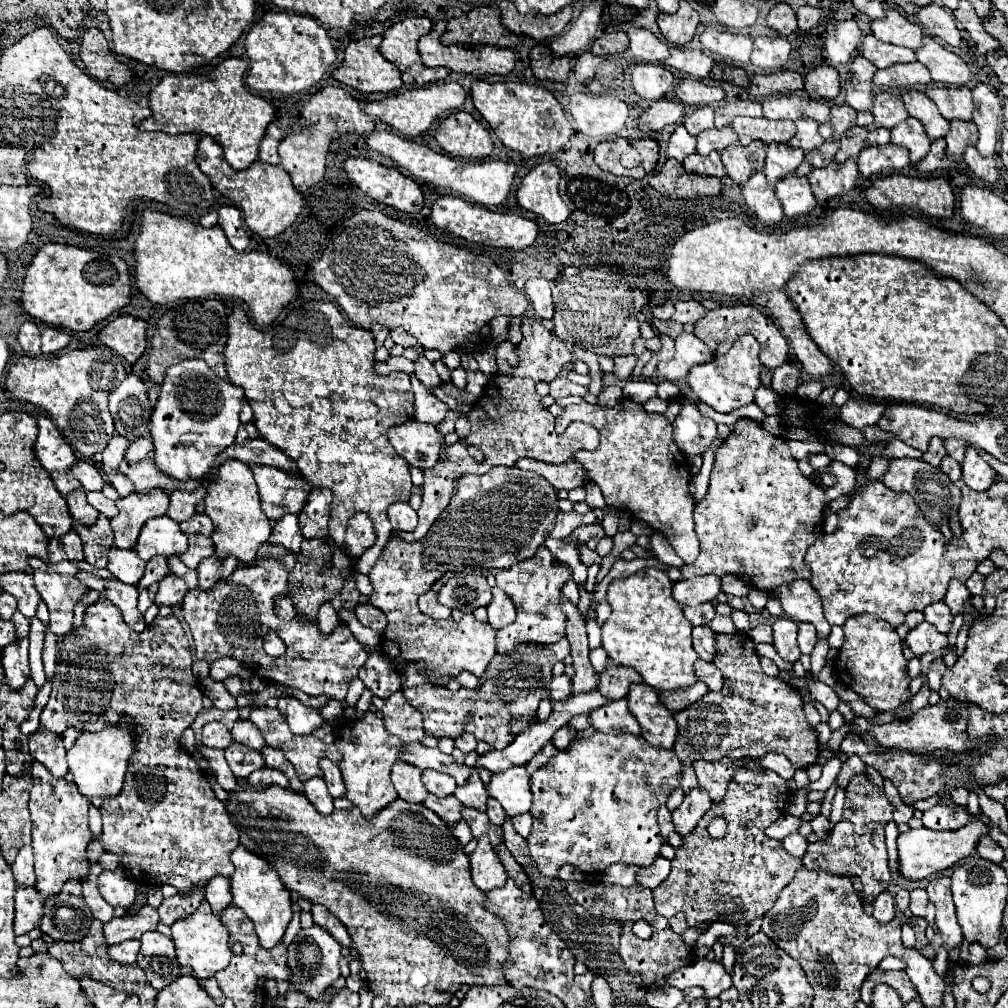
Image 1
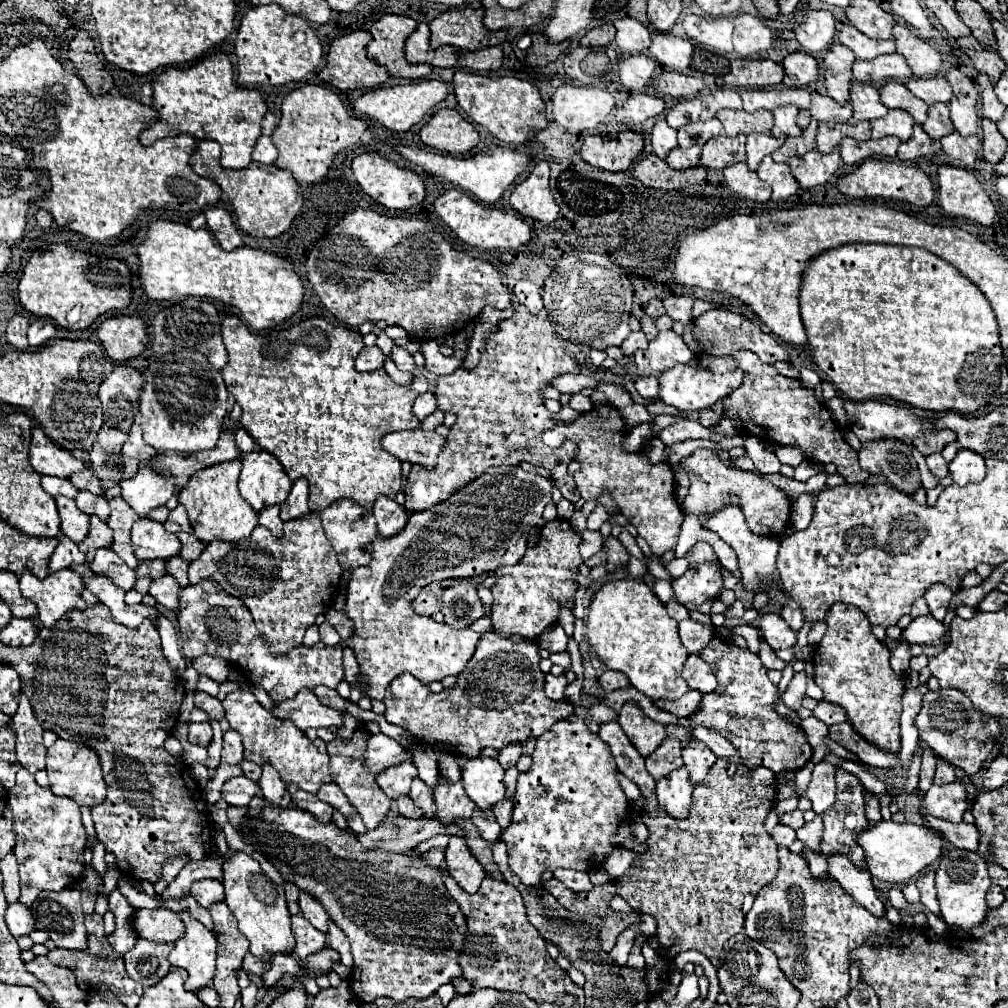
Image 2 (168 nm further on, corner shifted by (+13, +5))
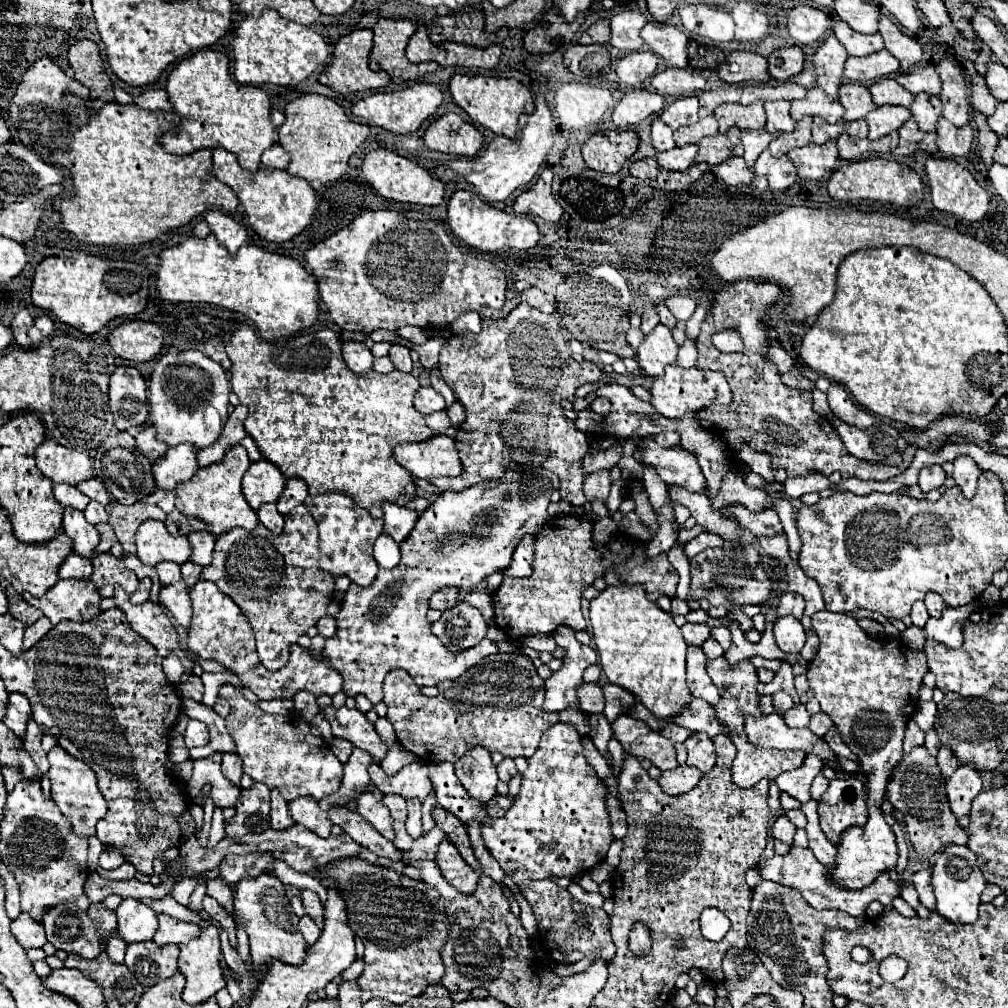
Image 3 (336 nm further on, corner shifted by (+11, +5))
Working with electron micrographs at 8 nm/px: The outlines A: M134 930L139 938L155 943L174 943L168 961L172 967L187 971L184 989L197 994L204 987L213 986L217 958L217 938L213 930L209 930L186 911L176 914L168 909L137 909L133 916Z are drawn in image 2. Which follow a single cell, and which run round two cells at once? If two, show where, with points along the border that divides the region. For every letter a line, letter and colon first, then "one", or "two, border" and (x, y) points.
A: two, border (180, 914), (179, 918), (184, 926), (184, 934), (174, 943)

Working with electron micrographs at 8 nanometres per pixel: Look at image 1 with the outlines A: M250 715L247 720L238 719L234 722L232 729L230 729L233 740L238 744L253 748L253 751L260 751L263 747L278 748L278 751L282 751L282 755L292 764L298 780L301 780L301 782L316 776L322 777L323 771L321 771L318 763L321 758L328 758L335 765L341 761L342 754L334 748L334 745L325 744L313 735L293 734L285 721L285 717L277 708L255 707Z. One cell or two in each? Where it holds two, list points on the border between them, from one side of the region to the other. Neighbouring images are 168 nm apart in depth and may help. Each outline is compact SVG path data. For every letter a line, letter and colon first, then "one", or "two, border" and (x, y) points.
A: two, border (248, 718), (260, 732), (266, 746)

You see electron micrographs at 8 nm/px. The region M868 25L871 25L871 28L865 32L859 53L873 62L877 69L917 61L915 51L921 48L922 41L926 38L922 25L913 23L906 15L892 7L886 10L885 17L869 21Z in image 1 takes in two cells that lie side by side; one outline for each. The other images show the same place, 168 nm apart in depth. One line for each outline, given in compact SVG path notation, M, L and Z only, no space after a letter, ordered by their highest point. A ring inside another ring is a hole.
M892 7L886 10L885 17L869 21L868 25L871 25L868 31L881 42L904 46L913 51L921 48L922 41L926 38L922 25L913 23Z
M869 31L865 32L859 53L873 62L877 69L917 61L915 51L904 46L881 42Z

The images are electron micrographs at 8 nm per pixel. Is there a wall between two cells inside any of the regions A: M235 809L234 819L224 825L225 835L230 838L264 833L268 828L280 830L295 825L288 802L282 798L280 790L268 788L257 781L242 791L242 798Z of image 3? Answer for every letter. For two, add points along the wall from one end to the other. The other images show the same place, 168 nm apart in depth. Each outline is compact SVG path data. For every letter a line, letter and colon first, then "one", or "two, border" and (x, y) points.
A: two, border (271, 788), (269, 791), (270, 809), (268, 815), (268, 825), (270, 827)

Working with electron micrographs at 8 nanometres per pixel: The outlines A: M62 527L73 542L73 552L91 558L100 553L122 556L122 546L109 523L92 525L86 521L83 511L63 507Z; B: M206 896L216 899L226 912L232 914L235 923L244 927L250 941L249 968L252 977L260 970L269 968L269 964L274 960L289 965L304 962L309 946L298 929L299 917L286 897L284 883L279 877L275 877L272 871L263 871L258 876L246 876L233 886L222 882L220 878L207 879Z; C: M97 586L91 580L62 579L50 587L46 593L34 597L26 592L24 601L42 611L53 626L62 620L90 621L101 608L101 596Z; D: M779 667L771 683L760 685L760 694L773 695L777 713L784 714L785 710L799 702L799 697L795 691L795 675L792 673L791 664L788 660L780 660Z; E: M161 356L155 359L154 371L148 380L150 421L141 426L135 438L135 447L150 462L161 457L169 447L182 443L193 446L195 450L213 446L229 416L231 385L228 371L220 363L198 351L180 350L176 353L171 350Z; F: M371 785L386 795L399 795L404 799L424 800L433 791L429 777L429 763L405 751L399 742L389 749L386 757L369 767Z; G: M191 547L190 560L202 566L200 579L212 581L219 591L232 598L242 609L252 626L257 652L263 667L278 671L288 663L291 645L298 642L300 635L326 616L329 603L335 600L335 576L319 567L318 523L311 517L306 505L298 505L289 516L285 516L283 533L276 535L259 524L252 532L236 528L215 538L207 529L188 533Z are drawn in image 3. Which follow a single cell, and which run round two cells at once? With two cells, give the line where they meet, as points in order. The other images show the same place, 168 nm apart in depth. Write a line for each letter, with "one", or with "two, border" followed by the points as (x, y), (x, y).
A: two, border (96, 526), (99, 539), (93, 549), (93, 555)
B: two, border (233, 886), (232, 900), (232, 913)
C: one
D: two, border (772, 694), (778, 690), (785, 690), (795, 701)
E: two, border (150, 421), (154, 428), (154, 436), (168, 447)
F: two, border (419, 759), (405, 764), (393, 774), (385, 772), (379, 763)
G: two, border (217, 538), (213, 546), (211, 560), (202, 566)

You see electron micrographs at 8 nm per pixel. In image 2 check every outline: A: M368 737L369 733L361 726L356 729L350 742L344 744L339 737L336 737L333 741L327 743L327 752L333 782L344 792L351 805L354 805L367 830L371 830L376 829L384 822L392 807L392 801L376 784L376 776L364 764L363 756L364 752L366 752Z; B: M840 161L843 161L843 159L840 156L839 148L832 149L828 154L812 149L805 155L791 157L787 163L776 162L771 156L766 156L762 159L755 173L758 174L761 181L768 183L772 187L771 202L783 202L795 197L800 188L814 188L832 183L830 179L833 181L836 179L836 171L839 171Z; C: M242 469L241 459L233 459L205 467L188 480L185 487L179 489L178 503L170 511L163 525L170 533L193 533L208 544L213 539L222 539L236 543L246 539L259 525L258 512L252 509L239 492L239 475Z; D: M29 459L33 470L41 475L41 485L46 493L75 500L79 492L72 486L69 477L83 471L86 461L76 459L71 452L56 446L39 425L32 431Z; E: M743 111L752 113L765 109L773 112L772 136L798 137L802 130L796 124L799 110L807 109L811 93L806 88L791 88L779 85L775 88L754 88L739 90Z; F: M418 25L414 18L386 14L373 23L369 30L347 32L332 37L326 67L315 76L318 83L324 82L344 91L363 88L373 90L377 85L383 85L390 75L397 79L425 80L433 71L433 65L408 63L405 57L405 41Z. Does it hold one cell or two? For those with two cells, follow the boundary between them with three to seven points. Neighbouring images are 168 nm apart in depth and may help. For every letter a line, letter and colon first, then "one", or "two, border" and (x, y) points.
A: one
B: two, border (787, 163), (791, 174), (801, 187)
C: two, border (179, 504), (184, 507), (193, 532)
D: two, border (41, 476), (50, 475), (68, 479)
E: two, border (799, 109), (791, 104), (783, 104), (772, 111)
F: two, border (369, 30), (370, 41), (366, 47), (366, 55), (381, 64), (390, 74)

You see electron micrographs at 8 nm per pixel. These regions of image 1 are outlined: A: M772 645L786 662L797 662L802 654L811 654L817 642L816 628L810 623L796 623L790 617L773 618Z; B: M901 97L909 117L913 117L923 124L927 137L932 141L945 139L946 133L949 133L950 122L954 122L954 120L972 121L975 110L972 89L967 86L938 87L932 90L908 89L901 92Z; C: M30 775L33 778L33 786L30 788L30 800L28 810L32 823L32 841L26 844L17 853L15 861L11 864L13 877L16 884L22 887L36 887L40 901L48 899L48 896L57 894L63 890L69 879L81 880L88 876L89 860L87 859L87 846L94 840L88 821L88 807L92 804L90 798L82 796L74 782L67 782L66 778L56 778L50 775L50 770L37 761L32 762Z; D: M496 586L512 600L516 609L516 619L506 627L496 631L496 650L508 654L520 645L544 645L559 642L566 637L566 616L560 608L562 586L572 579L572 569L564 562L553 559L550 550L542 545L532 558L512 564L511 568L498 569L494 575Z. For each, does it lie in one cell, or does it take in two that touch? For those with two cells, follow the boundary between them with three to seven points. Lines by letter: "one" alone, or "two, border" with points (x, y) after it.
A: two, border (798, 623), (796, 639), (797, 647), (801, 654)
B: two, border (925, 90), (925, 94), (936, 106), (940, 115), (949, 123)
C: two, border (30, 844), (33, 853), (35, 885)
D: one

